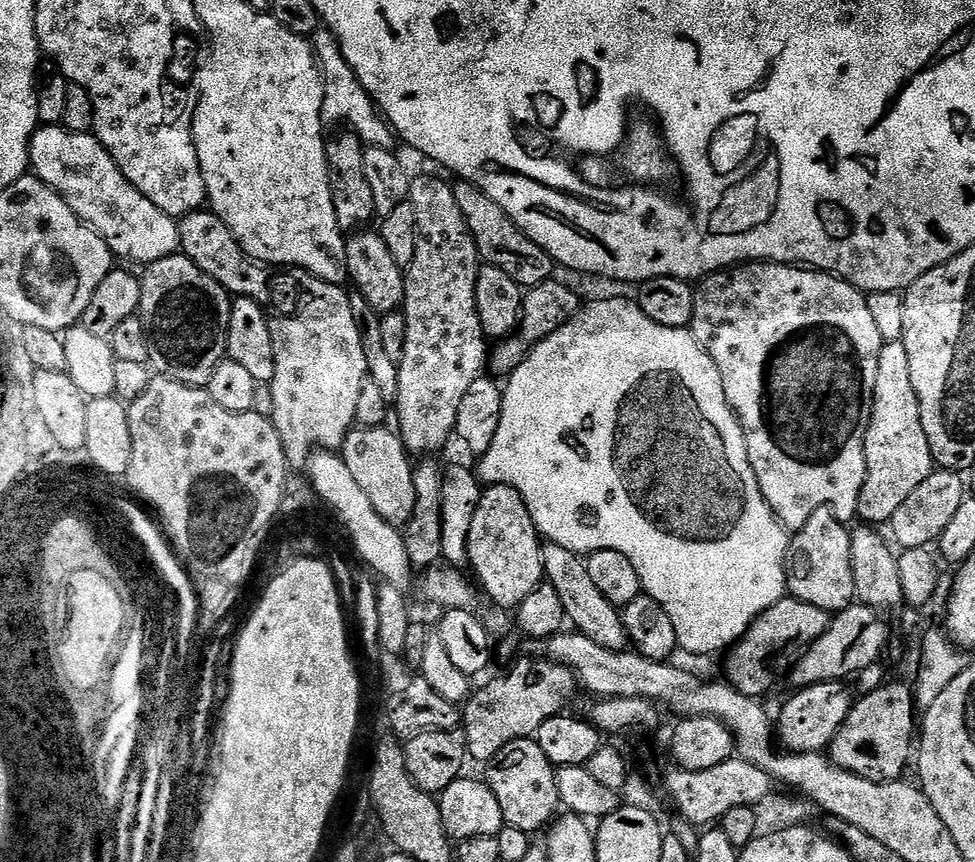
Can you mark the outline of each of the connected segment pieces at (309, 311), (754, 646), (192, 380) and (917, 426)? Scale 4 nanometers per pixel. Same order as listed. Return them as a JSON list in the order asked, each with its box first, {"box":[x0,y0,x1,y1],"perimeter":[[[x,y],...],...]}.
[{"box":[270,272,368,470],"perimeter":[[[300,272],[292,280],[296,287],[296,309],[293,310],[292,316],[284,316],[281,320],[273,319],[272,325],[272,345],[274,346],[274,378],[270,385],[272,391],[272,412],[270,419],[272,424],[278,430],[282,438],[284,453],[288,459],[289,465],[293,469],[300,470],[308,463],[309,456],[317,450],[340,450],[344,447],[344,440],[352,431],[356,424],[356,407],[358,406],[358,394],[362,392],[362,386],[368,380],[368,363],[366,354],[362,346],[362,334],[358,334],[358,322],[354,322],[354,310],[350,310],[350,295],[345,289],[338,284],[331,284],[325,280],[320,280],[317,276],[312,276],[308,272]]]},{"box":[723,595,829,698],"perimeter":[[[785,595],[784,599],[774,602],[774,606],[757,616],[744,635],[732,645],[724,664],[723,679],[742,694],[764,698],[783,676],[785,679],[800,655],[825,632],[829,619],[826,610],[818,610],[818,606],[810,606],[810,602]]]},{"box":[138,254,233,388],"perimeter":[[[182,254],[167,256],[147,265],[140,285],[142,302],[138,315],[148,331],[154,368],[156,360],[155,371],[170,380],[207,388],[214,366],[225,359],[228,350],[233,297],[218,286],[210,274],[202,274],[202,270]]]},{"box":[856,340,934,525],"perimeter":[[[900,340],[885,342],[878,354],[878,374],[874,378],[872,413],[864,439],[866,478],[858,498],[856,515],[865,525],[887,525],[898,506],[910,493],[922,486],[934,471],[930,442],[922,430],[922,410],[918,410],[918,394],[910,383],[910,361],[906,346]]]}]

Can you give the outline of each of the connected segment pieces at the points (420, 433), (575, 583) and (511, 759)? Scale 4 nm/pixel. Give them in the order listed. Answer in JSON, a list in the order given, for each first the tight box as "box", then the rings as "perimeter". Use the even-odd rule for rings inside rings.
[{"box":[394,176,490,458],"perimeter":[[[420,176],[411,181],[408,186],[407,203],[414,206],[414,226],[418,226],[418,246],[414,250],[414,262],[406,265],[404,273],[404,303],[402,311],[406,318],[406,350],[402,350],[402,358],[398,365],[398,394],[394,405],[394,420],[400,423],[398,435],[409,453],[416,458],[432,458],[448,444],[448,439],[453,439],[456,431],[456,419],[458,418],[458,405],[462,402],[463,395],[470,388],[471,383],[485,371],[490,360],[490,344],[482,330],[482,322],[478,318],[478,306],[476,305],[476,276],[481,270],[482,261],[474,238],[466,226],[466,218],[462,218],[462,210],[458,210],[458,198],[454,198],[454,187],[436,176]]]},{"box":[541,543,629,652],"perimeter":[[[545,543],[541,547],[542,566],[544,567],[544,579],[554,590],[558,590],[558,598],[562,598],[562,606],[567,623],[571,625],[580,635],[590,638],[590,642],[598,642],[606,650],[623,652],[629,647],[628,632],[624,629],[624,617],[621,609],[612,604],[606,598],[602,598],[602,593],[598,591],[598,586],[594,586],[594,581],[590,578],[585,557],[578,552],[566,550],[566,546]]]},{"box":[486,739,562,834],"perimeter":[[[535,739],[510,741],[506,746],[502,746],[502,750],[498,750],[498,754],[494,754],[492,760],[487,761],[486,768],[488,768],[486,782],[490,790],[494,790],[494,798],[498,798],[498,806],[502,806],[502,818],[507,827],[536,834],[539,828],[547,829],[553,823],[554,817],[562,808],[556,781],[556,768],[548,761],[546,754],[542,754],[542,746],[538,746]]]}]

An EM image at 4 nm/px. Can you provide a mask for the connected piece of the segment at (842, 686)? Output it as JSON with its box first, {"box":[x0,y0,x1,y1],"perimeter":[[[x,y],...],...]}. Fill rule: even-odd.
{"box":[778,681,854,752],"perimeter":[[[845,681],[818,682],[793,691],[778,716],[778,740],[790,752],[824,752],[846,722],[854,703],[854,692]]]}

